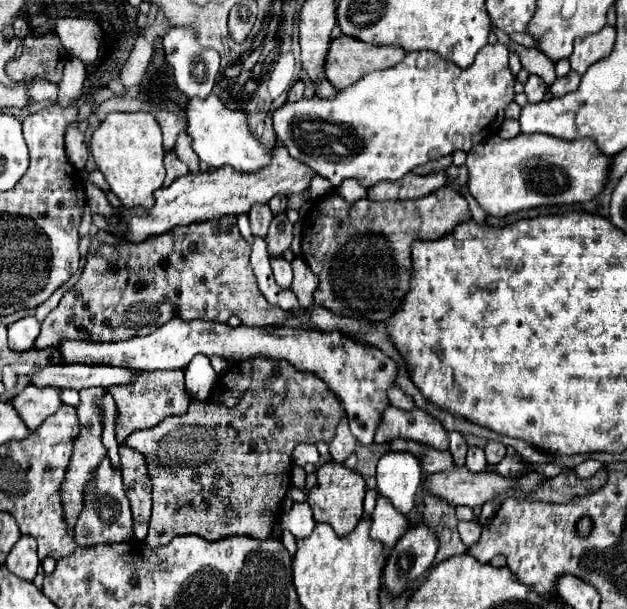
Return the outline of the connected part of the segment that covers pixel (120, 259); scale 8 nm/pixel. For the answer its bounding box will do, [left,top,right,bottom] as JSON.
[35,216,287,348]

